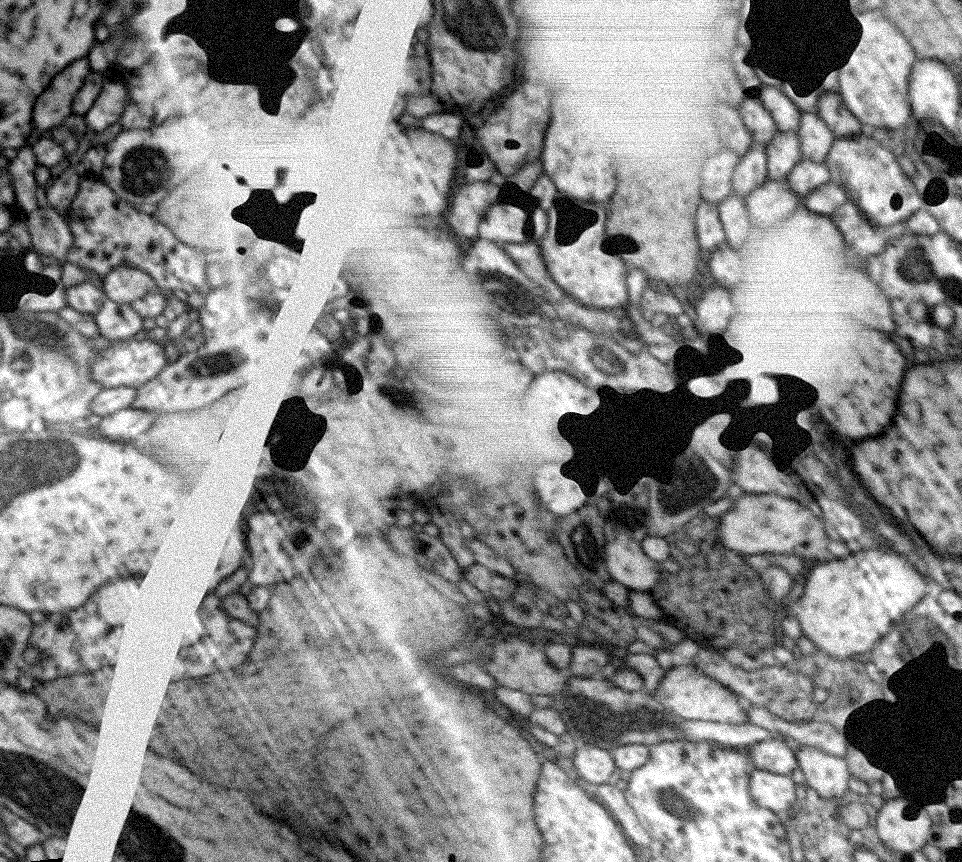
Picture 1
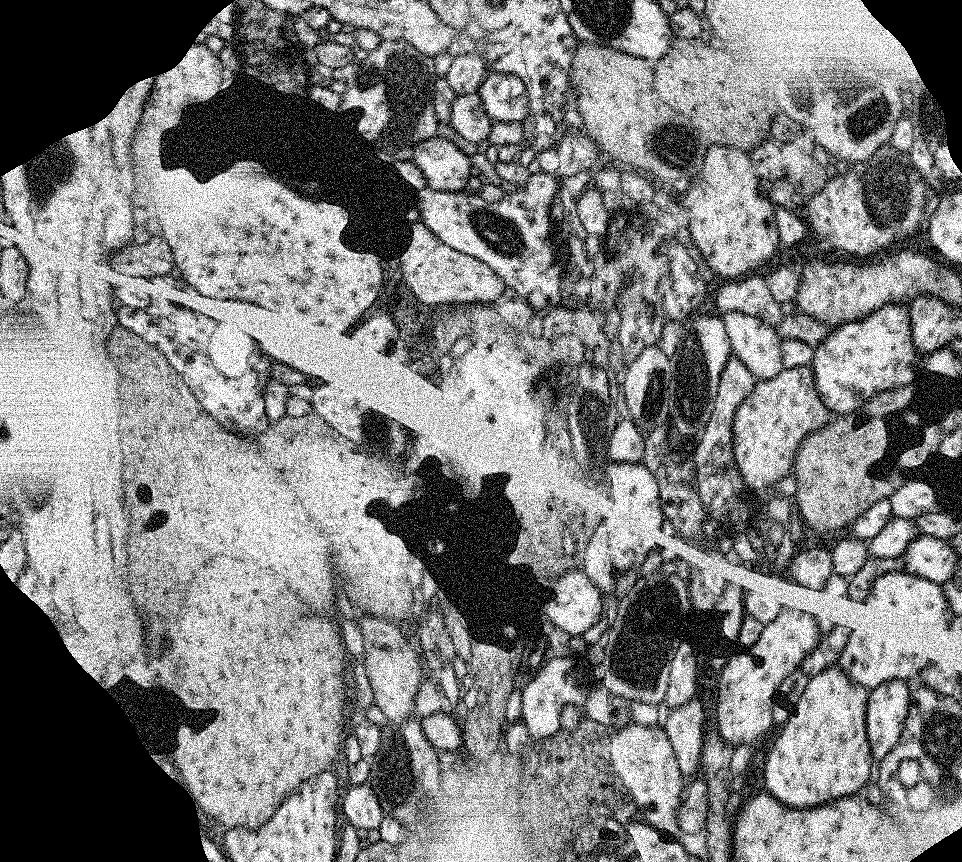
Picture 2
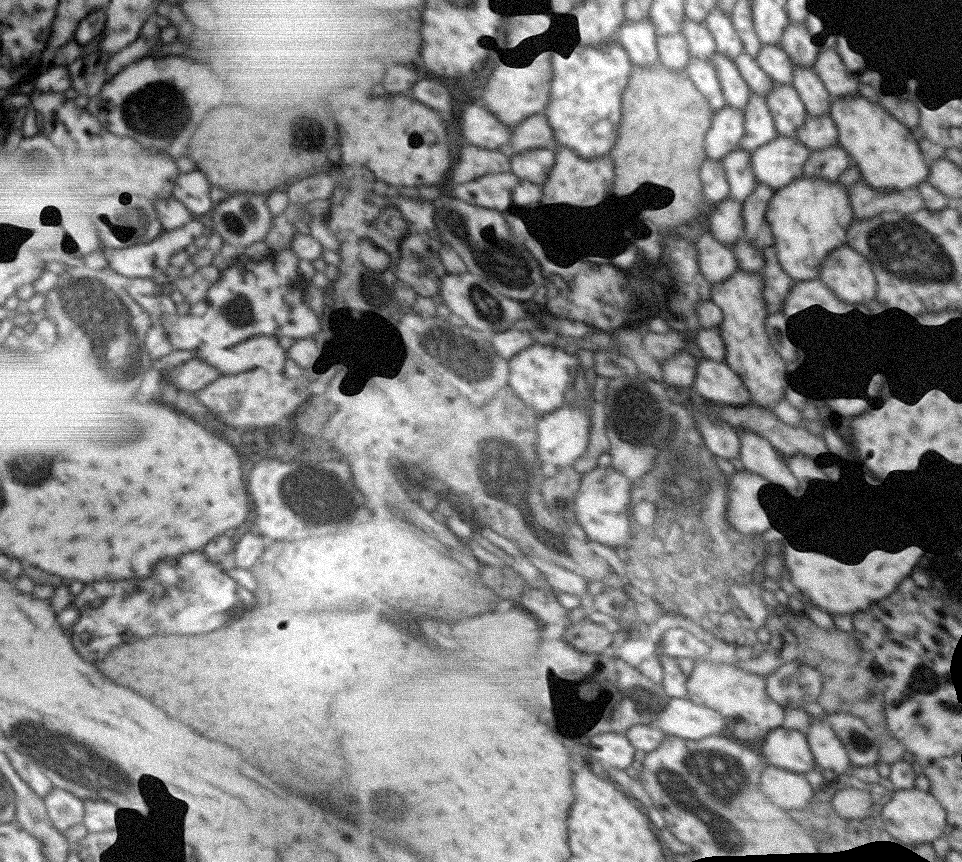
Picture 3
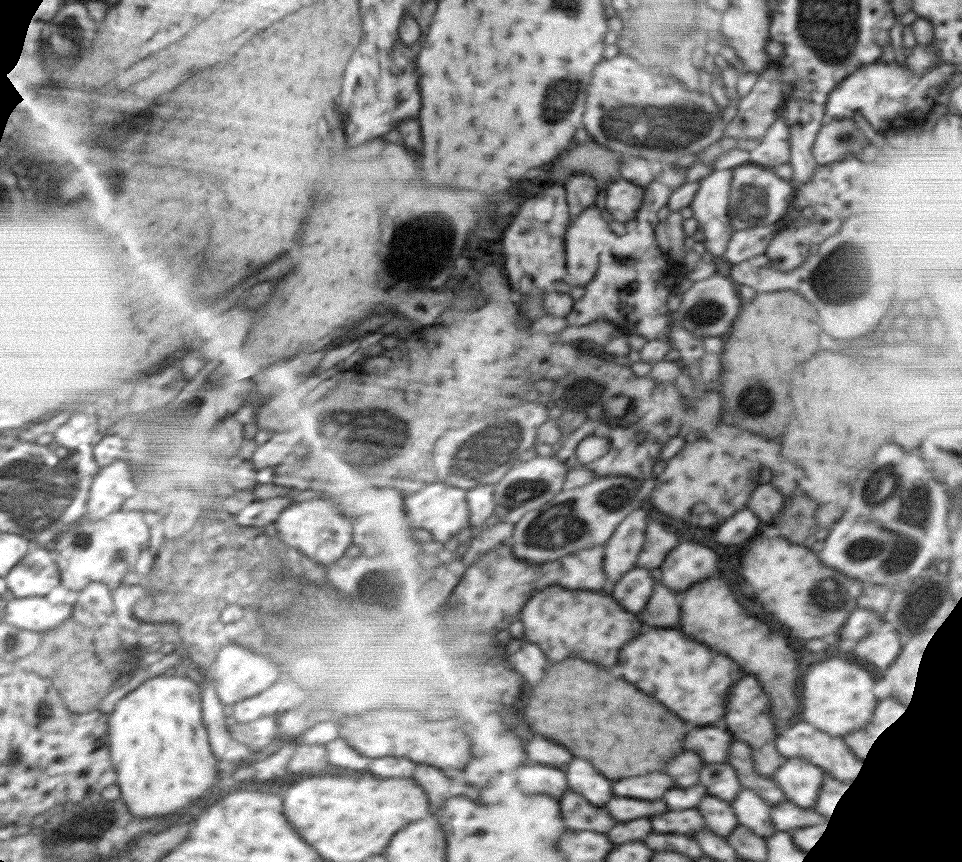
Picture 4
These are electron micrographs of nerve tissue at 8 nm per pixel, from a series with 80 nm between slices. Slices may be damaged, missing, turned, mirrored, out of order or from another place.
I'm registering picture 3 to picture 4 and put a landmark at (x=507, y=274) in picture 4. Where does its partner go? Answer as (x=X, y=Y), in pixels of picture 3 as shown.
(x=307, y=404)

